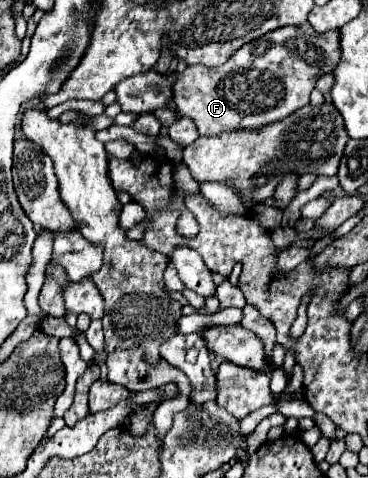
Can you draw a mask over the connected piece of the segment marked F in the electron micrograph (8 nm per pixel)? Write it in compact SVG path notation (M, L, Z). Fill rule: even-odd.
M308 22L302 26L284 26L244 44L226 64L218 68L196 64L178 72L174 102L182 116L196 122L202 136L242 128L258 130L306 106L318 76L332 74L338 60L338 32L330 30L326 34L318 34Z

